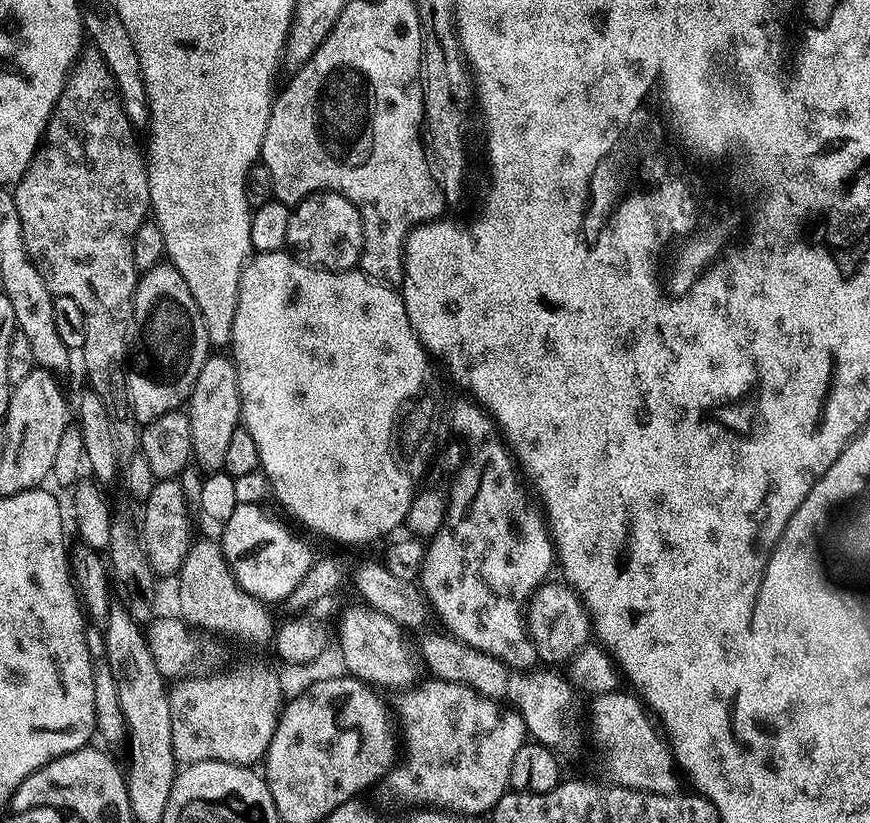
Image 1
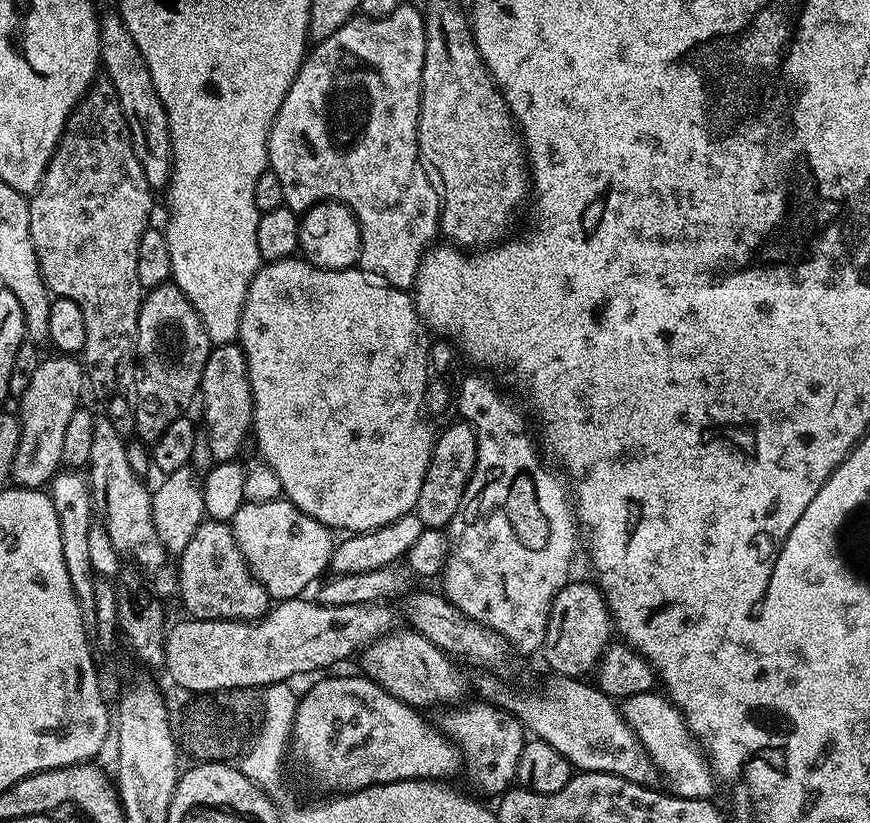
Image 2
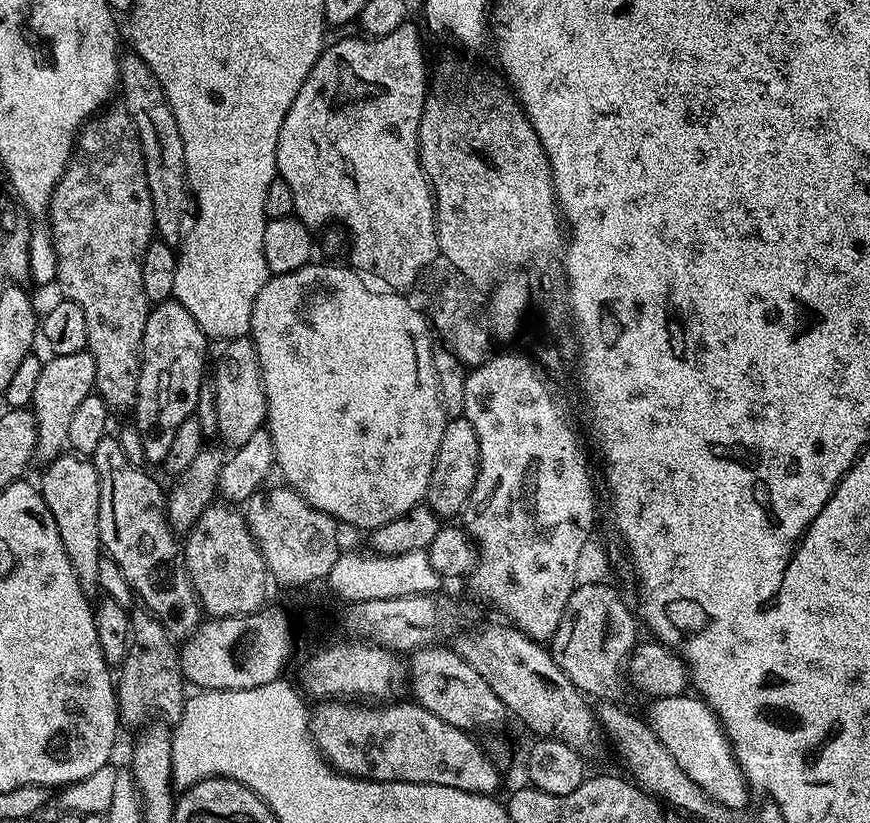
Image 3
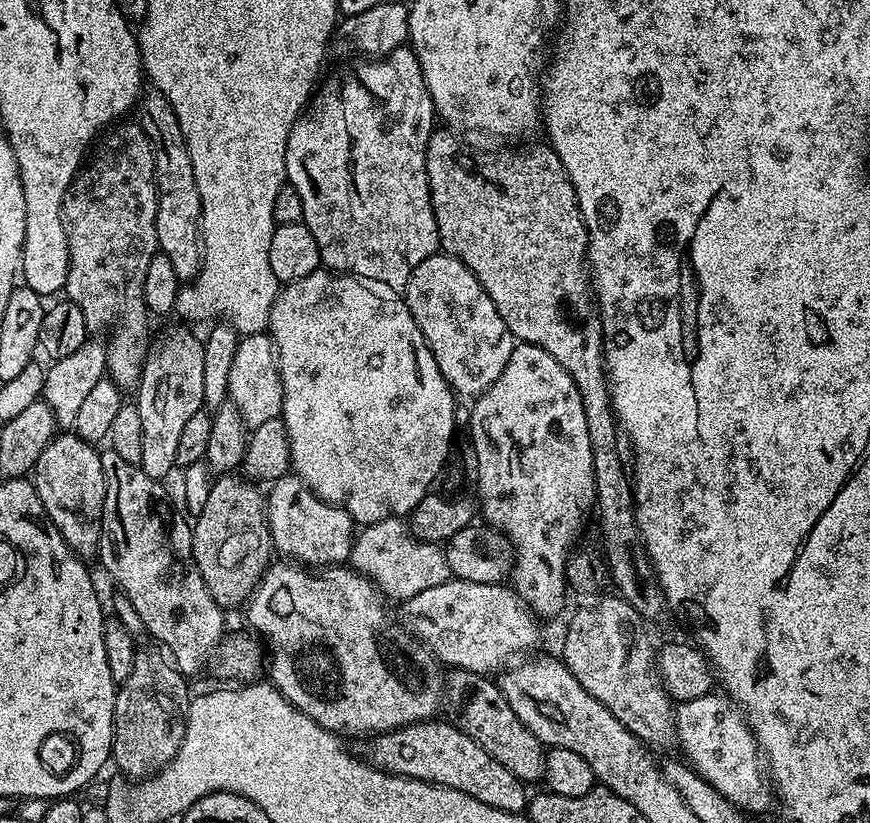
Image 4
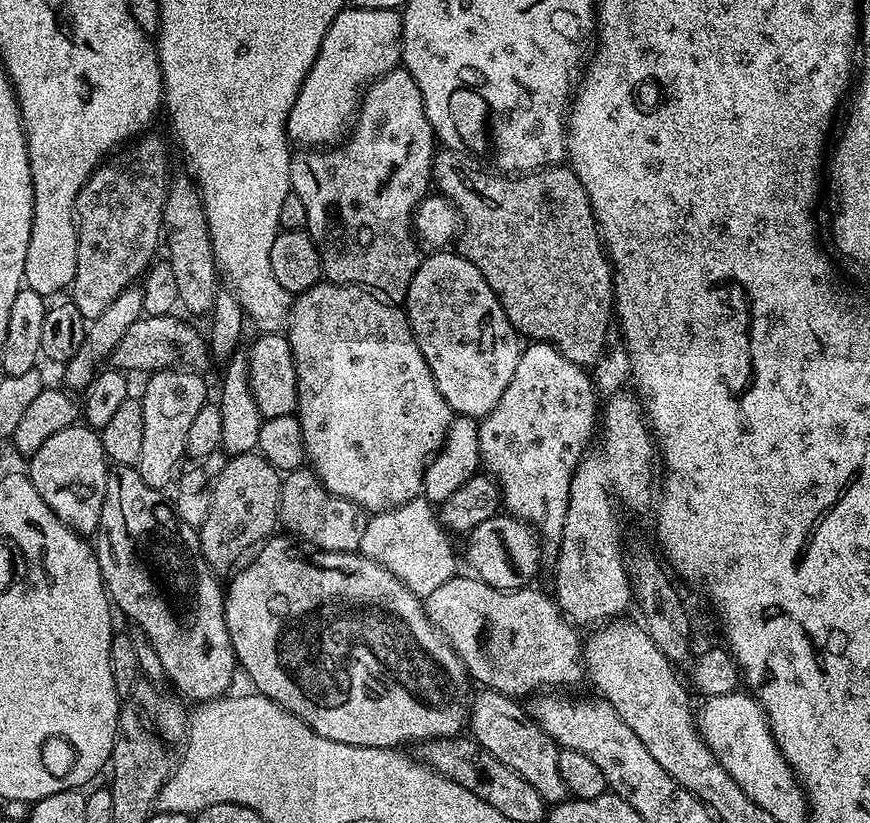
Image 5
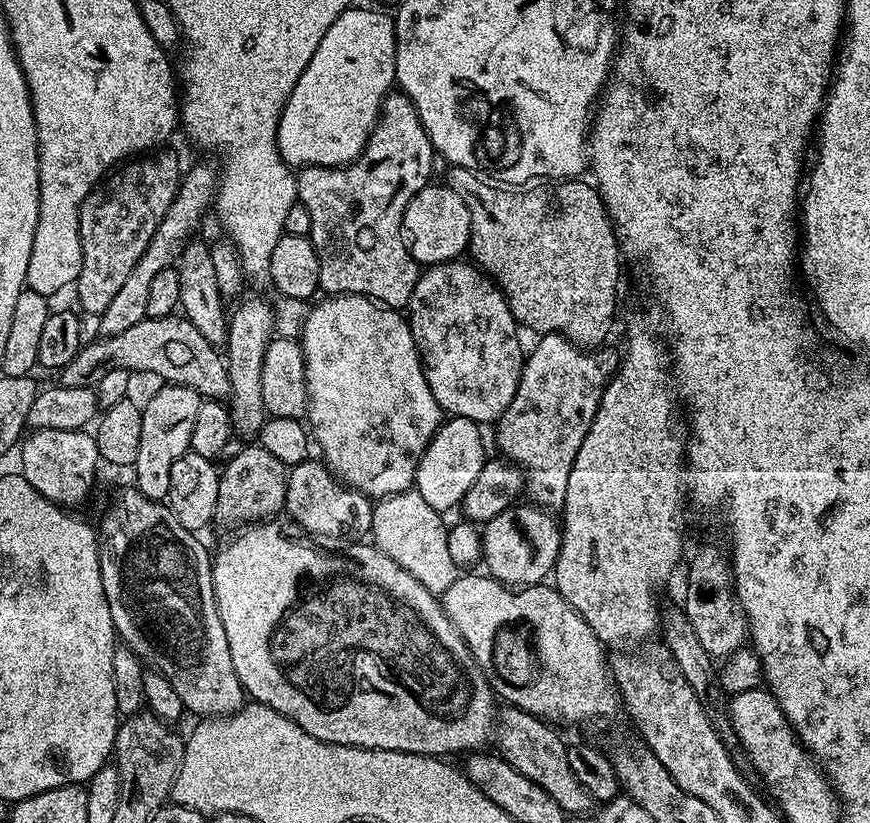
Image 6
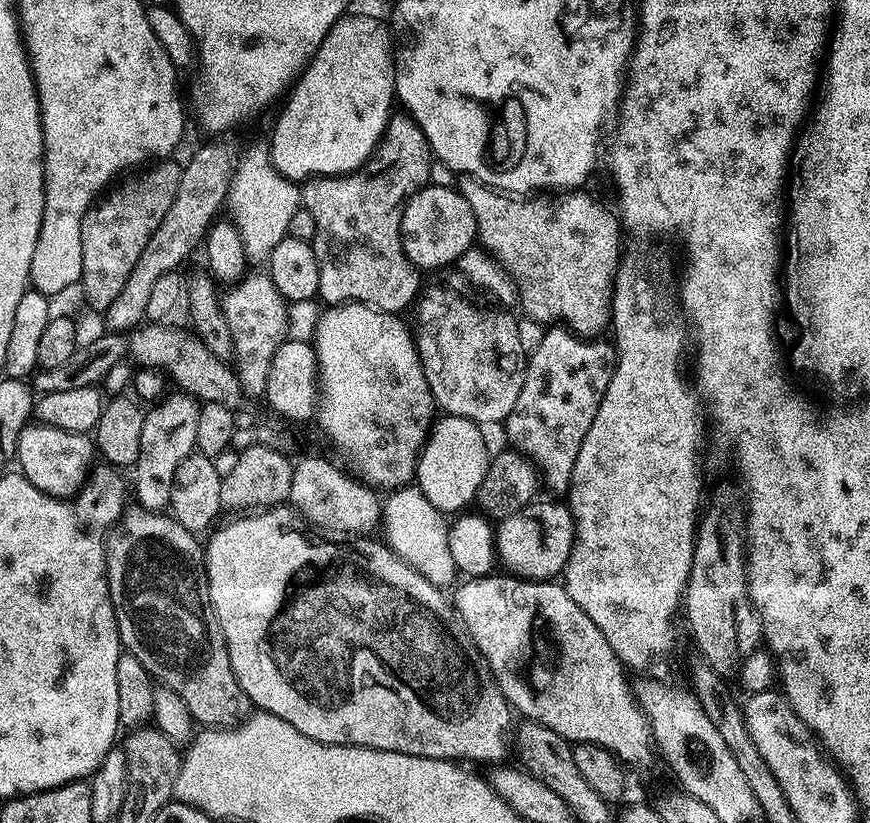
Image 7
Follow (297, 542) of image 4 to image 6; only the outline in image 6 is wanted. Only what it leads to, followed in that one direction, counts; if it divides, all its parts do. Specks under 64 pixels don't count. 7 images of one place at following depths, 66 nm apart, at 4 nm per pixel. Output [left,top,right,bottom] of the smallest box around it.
[284,458,373,541]

